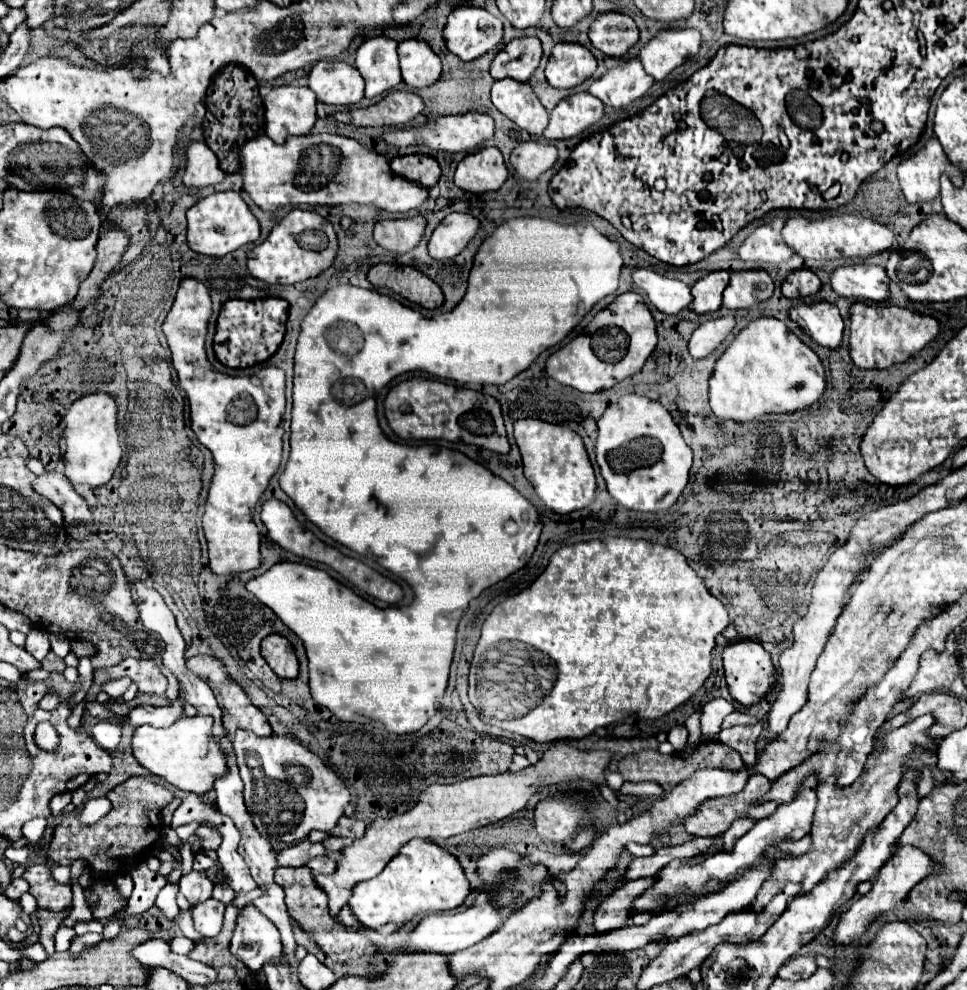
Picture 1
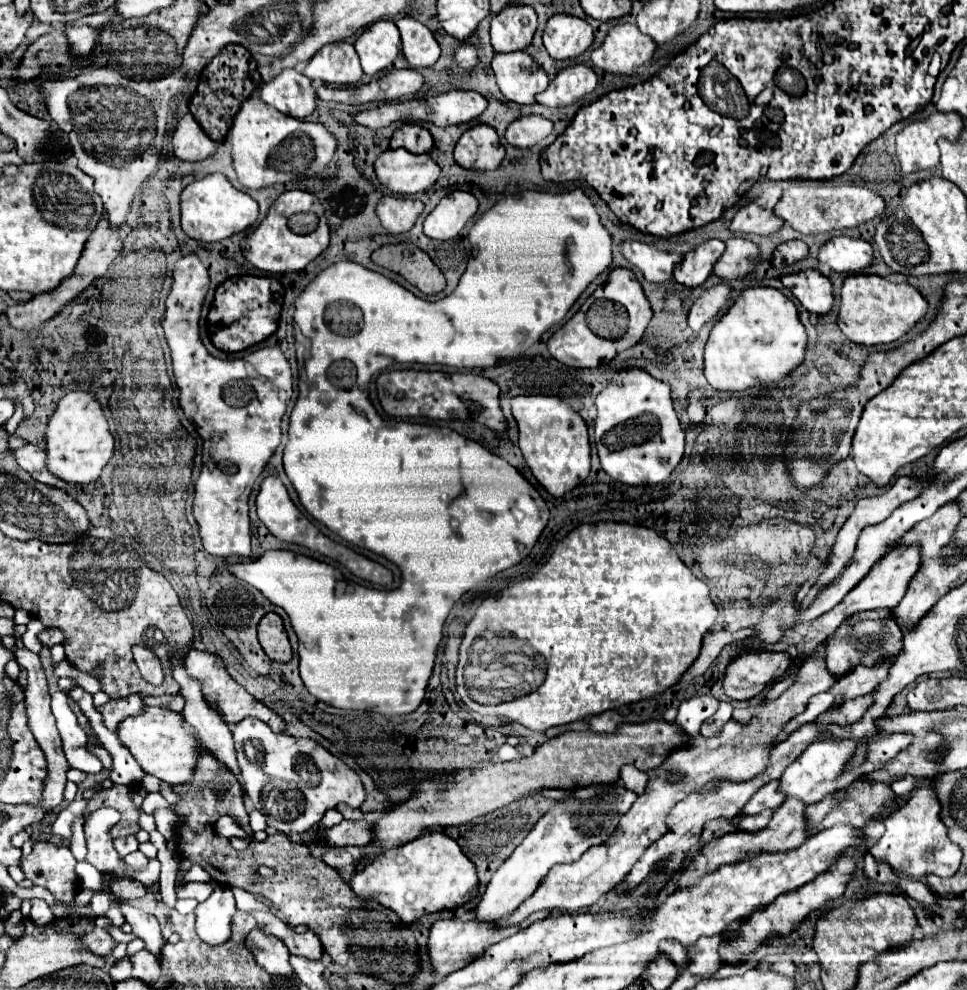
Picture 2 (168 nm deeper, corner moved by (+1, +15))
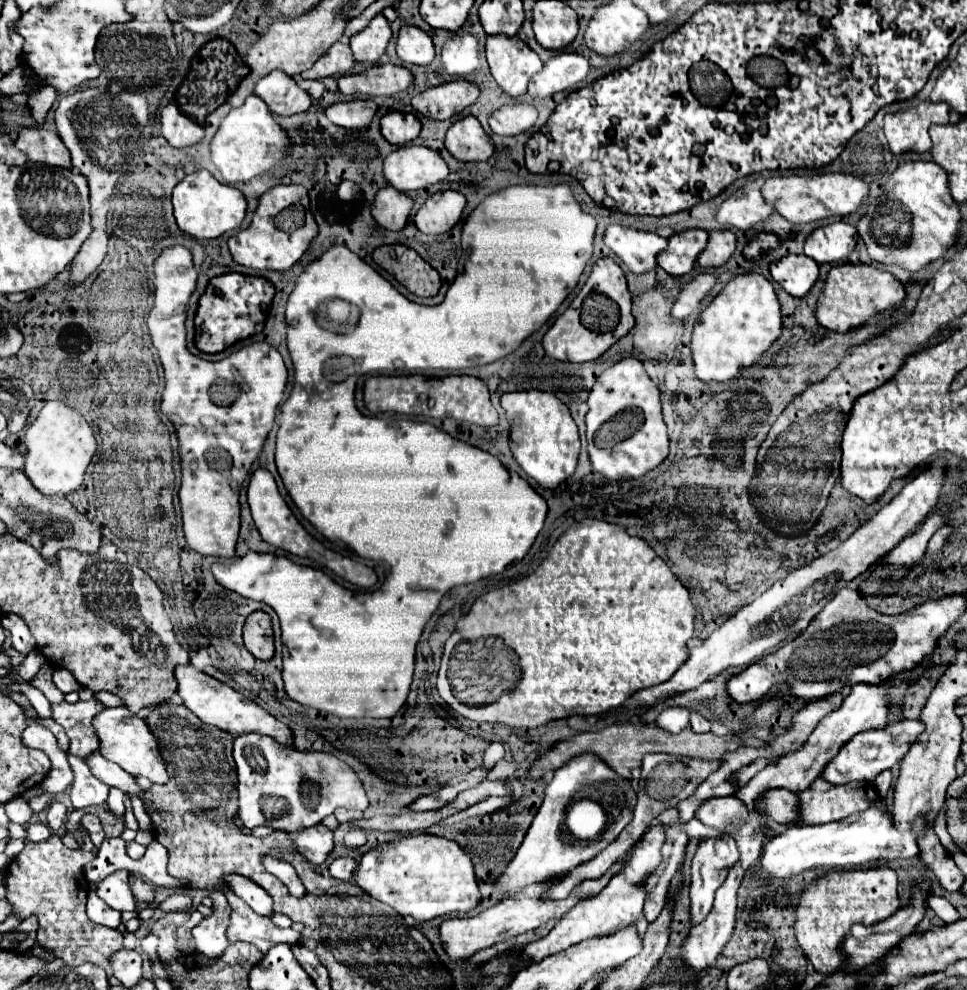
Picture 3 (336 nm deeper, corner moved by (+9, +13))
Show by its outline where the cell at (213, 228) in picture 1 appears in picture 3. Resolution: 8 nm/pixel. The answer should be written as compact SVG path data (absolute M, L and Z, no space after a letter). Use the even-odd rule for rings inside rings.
M206 169L186 175L174 187L172 203L174 203L174 217L178 221L178 227L196 239L216 239L230 229L238 229L246 215L246 199L242 191L230 185L222 185Z

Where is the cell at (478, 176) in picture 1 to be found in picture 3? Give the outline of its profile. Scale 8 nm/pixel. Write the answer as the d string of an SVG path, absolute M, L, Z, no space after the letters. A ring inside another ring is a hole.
M464 117L452 123L446 131L444 145L458 161L486 161L494 153L494 143L476 117Z

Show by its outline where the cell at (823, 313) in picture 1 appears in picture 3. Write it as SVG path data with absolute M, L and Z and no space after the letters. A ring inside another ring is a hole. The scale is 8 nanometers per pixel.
M788 253L770 263L770 273L790 295L804 297L818 279L818 263L806 255Z

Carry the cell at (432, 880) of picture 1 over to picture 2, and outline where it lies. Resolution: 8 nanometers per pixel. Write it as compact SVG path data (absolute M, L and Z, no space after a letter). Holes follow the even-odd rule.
M424 833L356 871L350 887L360 899L378 901L396 913L402 922L410 924L424 913L454 909L468 903L476 895L478 877L474 863L462 853L454 839L444 833Z

